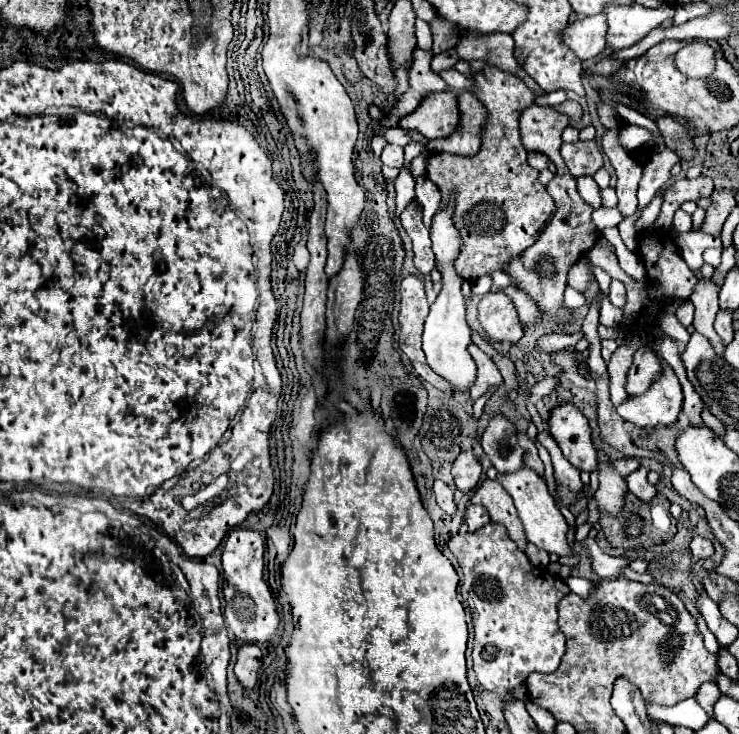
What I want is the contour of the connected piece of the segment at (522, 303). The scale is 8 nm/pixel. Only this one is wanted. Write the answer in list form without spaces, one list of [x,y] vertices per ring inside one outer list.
[[[507,286],[507,288],[497,288],[499,292],[507,294],[519,314],[519,318],[525,322],[525,324],[535,324],[537,322],[537,316],[539,316],[539,310],[537,310],[537,304],[521,290],[515,290],[513,286]]]

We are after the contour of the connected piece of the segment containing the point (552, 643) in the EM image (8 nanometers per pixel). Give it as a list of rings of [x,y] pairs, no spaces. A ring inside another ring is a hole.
[[[485,524],[475,532],[457,532],[447,540],[447,548],[457,558],[461,568],[459,594],[463,604],[471,610],[475,642],[473,642],[473,670],[485,690],[513,690],[521,686],[531,672],[555,672],[565,654],[565,636],[557,626],[557,602],[569,594],[569,586],[549,574],[549,570],[535,568],[525,552],[521,552],[501,524]]]

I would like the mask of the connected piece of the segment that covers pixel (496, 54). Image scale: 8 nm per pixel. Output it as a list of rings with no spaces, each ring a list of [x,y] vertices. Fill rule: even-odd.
[[[491,34],[491,36],[461,36],[455,46],[459,58],[463,60],[487,60],[489,64],[501,68],[503,72],[519,76],[535,94],[545,94],[543,88],[517,64],[513,56],[513,38],[511,34]]]

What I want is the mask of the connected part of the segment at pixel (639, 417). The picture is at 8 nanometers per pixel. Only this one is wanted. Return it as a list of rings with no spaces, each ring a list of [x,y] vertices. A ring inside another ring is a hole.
[[[663,366],[661,376],[641,396],[629,396],[617,414],[639,428],[655,428],[657,424],[673,424],[683,406],[683,392],[677,376]]]

